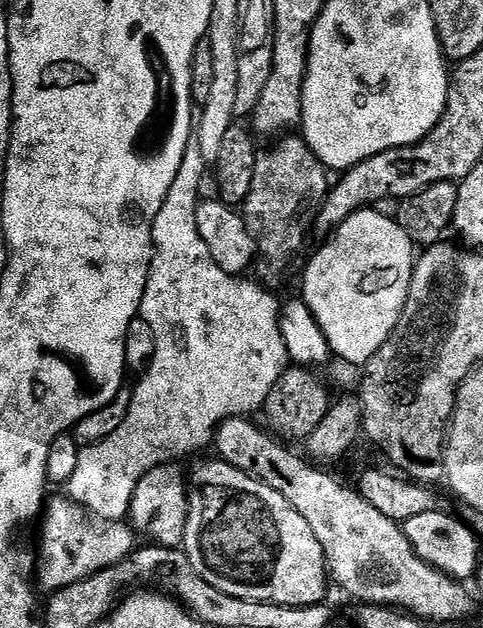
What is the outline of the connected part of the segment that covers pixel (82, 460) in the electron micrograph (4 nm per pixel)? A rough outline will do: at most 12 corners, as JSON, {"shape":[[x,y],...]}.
{"shape":[[190,135],[153,223],[153,361],[68,499],[124,521],[159,464],[260,413],[282,301],[211,258]]}

